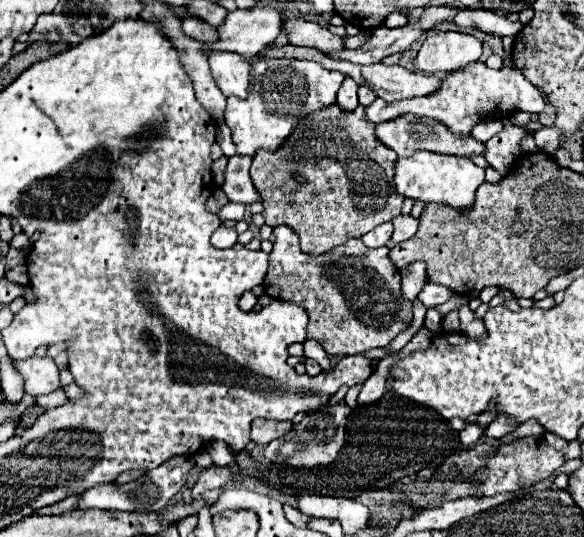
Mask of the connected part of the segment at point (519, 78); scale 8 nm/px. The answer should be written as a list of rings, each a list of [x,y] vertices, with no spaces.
[[[471,62],[465,68],[447,72],[445,78],[441,78],[437,92],[433,92],[429,96],[401,100],[401,102],[385,102],[385,100],[377,98],[371,106],[367,106],[367,118],[369,118],[369,122],[379,124],[379,122],[397,118],[401,114],[413,112],[417,116],[427,116],[427,118],[433,118],[433,120],[445,124],[455,136],[467,138],[467,136],[471,136],[471,130],[475,124],[489,120],[489,118],[501,120],[519,110],[535,112],[535,114],[543,112],[545,110],[543,92],[537,86],[533,86],[515,68],[503,66],[501,70],[493,70],[485,62]]]

